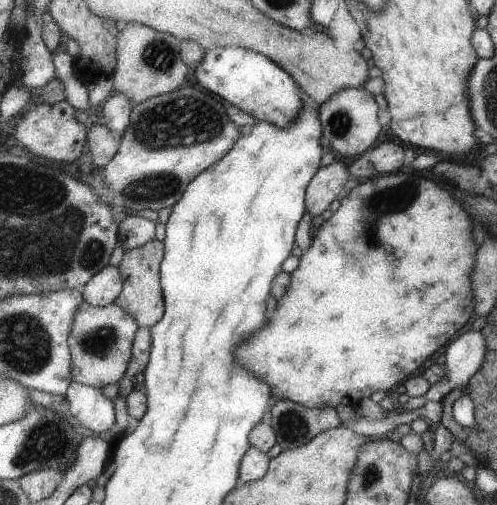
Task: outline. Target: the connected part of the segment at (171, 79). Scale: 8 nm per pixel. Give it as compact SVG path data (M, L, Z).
M129 22L123 25L117 32L117 42L115 46L115 70L110 75L113 91L123 94L132 104L143 102L153 96L171 92L179 89L185 82L188 66L184 63L180 55L180 40L172 35L163 34L153 30L152 27L143 26L141 23Z

